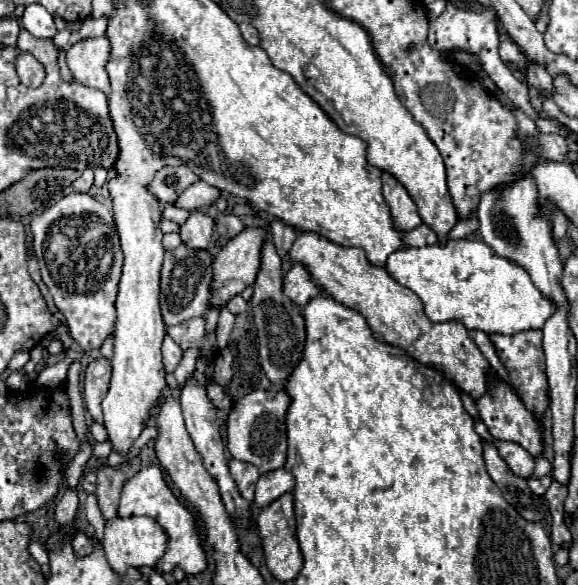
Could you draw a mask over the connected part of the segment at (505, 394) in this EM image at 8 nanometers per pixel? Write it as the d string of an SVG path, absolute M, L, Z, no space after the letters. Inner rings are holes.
M496 381L488 387L486 395L482 395L476 401L476 407L480 411L480 417L484 421L484 425L488 427L488 431L500 439L500 441L514 441L518 445L522 445L534 459L540 457L544 453L544 441L542 441L542 431L538 421L534 419L534 415L524 407L524 403L518 399L518 395L502 381Z

